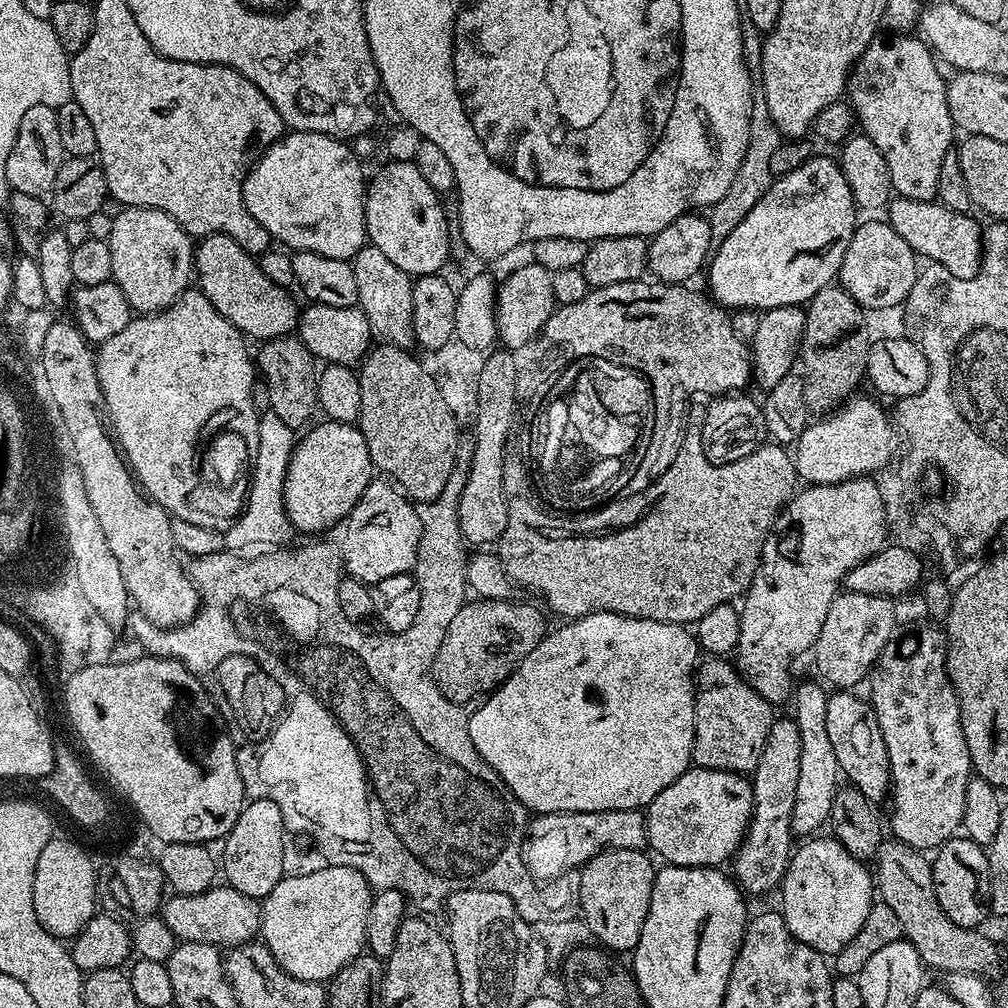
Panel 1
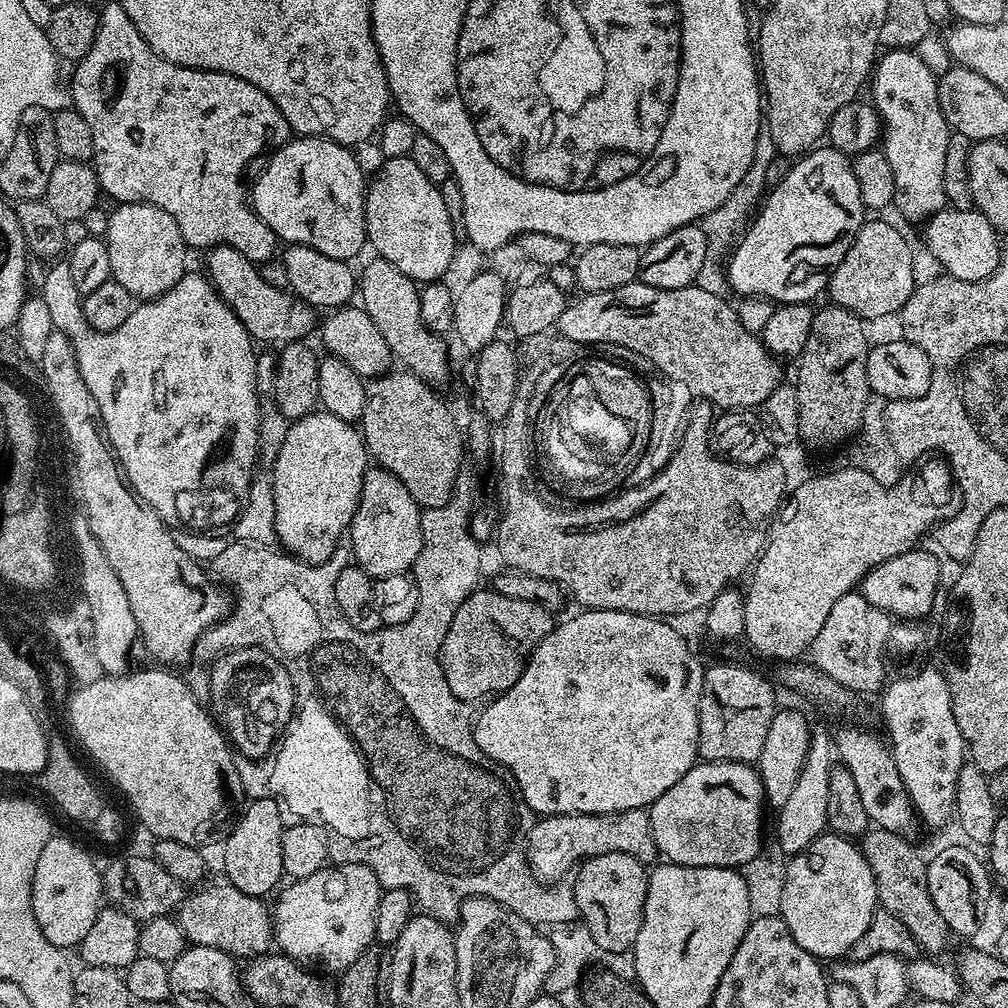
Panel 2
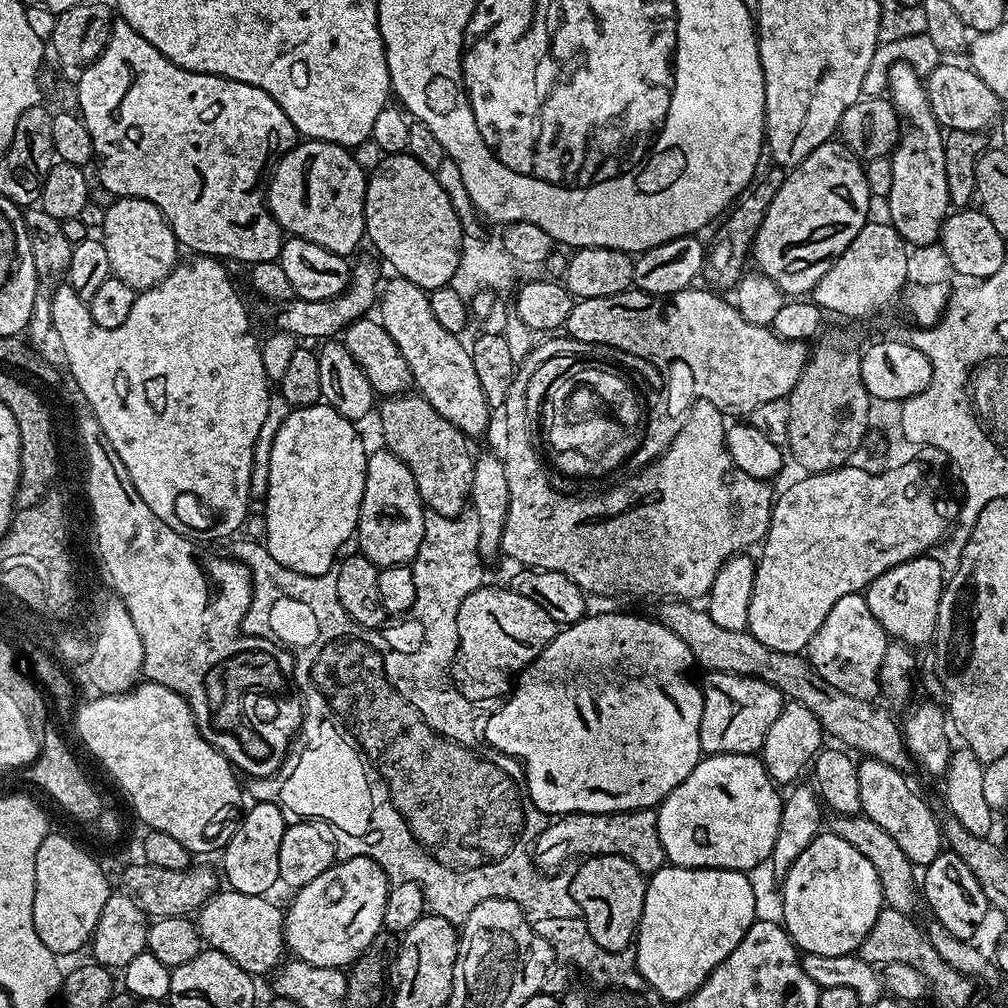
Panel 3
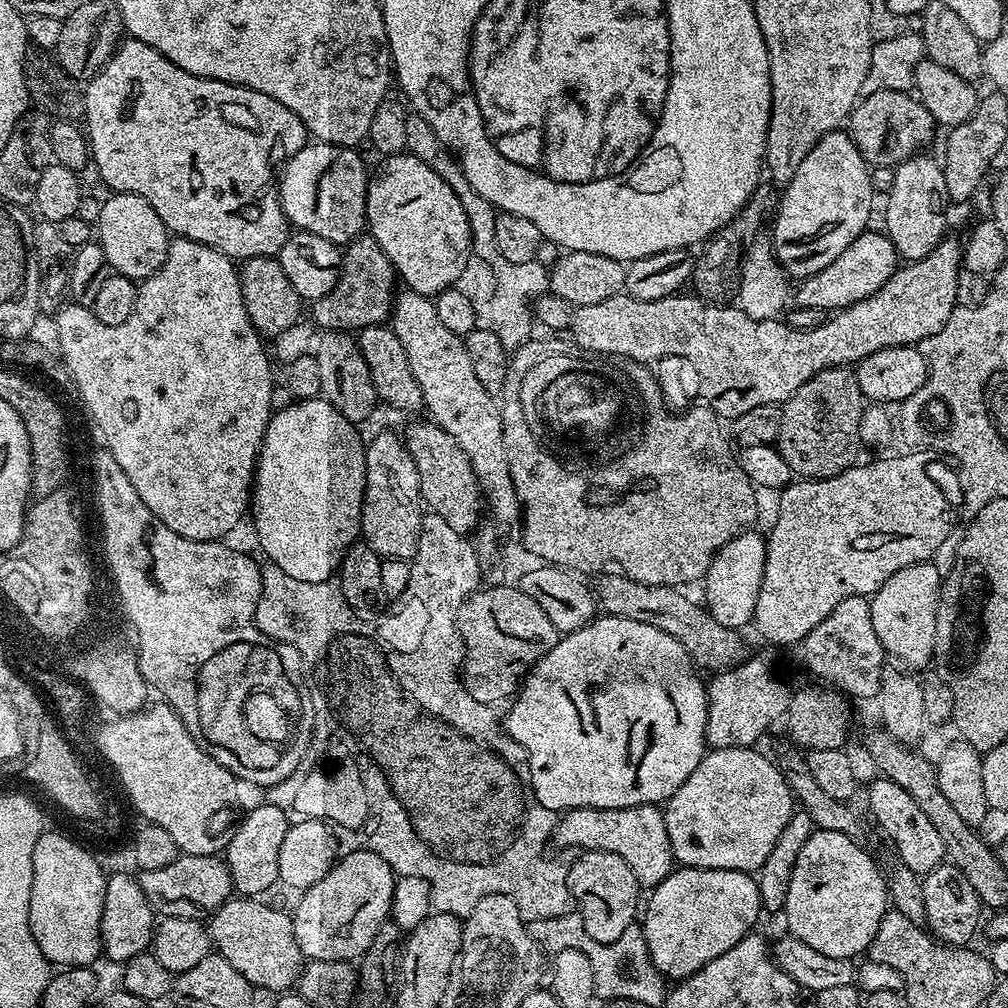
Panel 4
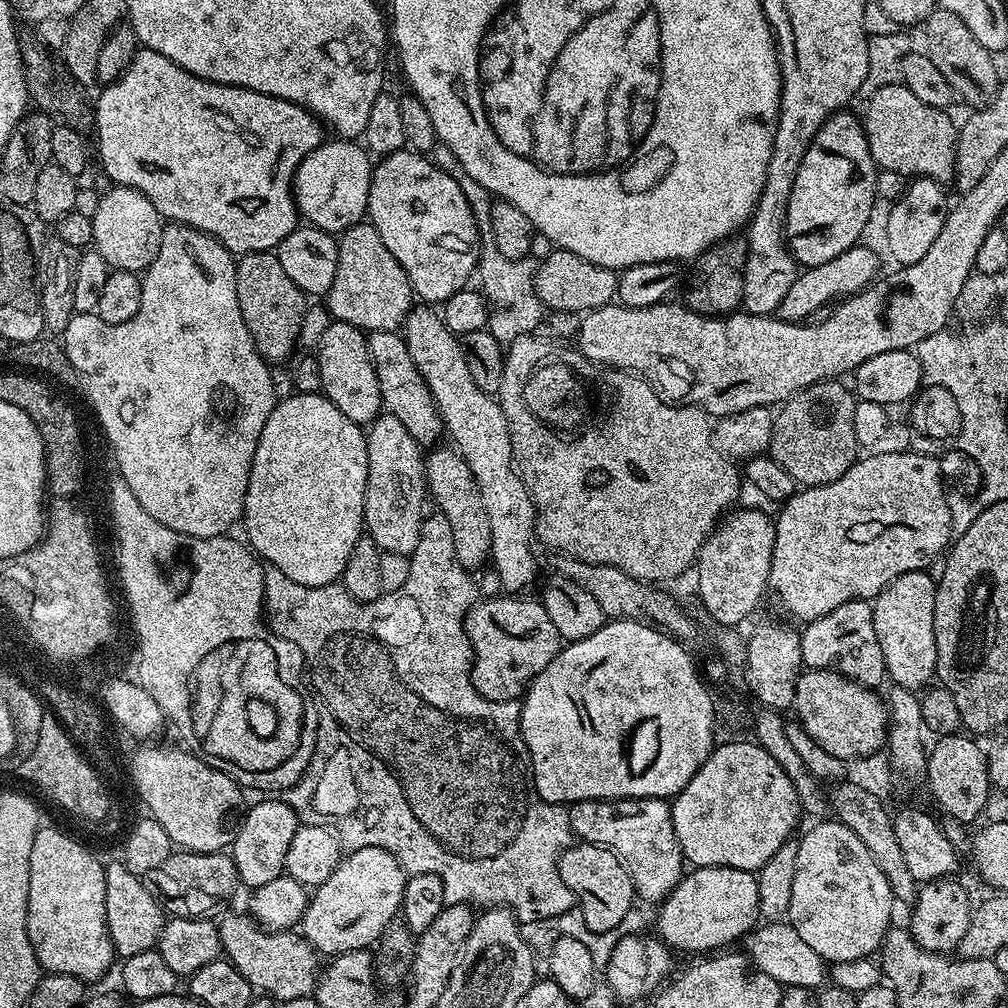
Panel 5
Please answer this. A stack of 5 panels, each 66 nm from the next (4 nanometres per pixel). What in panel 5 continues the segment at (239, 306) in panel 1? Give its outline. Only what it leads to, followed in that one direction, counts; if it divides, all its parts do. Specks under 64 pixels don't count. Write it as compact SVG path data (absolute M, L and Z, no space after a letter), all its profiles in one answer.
M370 222L350 226L338 236L338 270L326 294L332 320L341 320L369 332L394 332L414 307L414 293L407 270L386 250L382 234Z

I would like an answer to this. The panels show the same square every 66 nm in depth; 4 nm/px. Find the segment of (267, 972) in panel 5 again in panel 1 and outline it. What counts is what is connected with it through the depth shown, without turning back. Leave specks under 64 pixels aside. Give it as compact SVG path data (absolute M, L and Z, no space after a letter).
M213 886L202 894L194 894L193 896L169 895L162 904L162 919L166 922L166 926L170 926L177 941L206 942L216 945L221 950L227 950L257 939L260 930L261 907L261 901L255 896L247 896L227 886Z

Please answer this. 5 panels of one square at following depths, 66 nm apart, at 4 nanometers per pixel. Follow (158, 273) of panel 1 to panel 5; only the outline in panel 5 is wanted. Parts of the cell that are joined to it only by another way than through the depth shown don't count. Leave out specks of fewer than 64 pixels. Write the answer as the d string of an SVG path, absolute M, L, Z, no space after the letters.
M112 186L109 189L108 193L105 191L101 195L98 210L94 210L91 217L94 226L94 234L92 235L94 250L98 254L102 254L102 258L106 258L109 269L117 272L143 273L154 262L154 258L158 254L158 246L162 246L162 234L166 227L165 221L154 206L154 202L150 202L150 198L146 198L146 194L133 188L119 186Z

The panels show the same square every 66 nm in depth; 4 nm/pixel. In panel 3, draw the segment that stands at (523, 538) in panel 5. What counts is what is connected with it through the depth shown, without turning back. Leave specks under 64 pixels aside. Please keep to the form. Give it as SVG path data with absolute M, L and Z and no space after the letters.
M393 275L391 279L378 296L378 319L390 338L394 338L398 350L402 350L415 391L465 436L475 438L485 431L484 436L489 431L490 405L486 394L482 394L469 345L463 344L457 333L445 330L438 318L434 318L430 295L425 289L401 276Z

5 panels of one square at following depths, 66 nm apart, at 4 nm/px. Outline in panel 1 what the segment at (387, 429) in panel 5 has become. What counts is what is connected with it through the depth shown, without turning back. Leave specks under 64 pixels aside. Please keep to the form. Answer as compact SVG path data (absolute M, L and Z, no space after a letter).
M376 478L368 483L362 498L358 498L352 512L346 517L343 528L342 568L351 579L371 586L382 582L382 578L390 578L394 574L412 572L415 569L420 541L420 513L417 505L395 483L384 478Z

